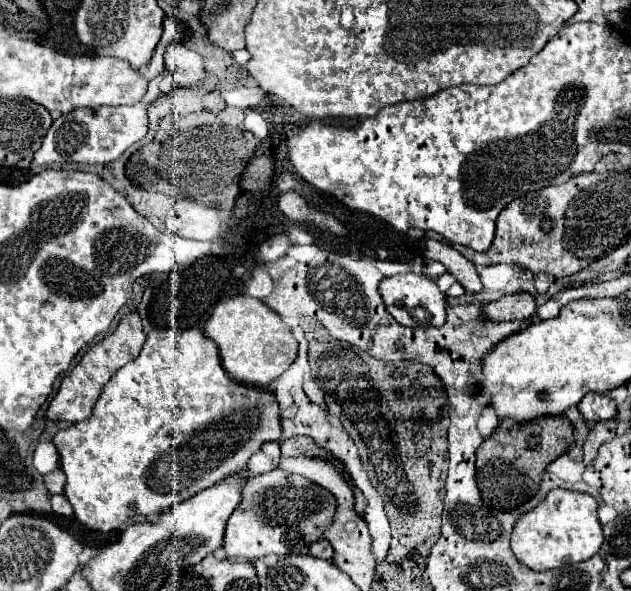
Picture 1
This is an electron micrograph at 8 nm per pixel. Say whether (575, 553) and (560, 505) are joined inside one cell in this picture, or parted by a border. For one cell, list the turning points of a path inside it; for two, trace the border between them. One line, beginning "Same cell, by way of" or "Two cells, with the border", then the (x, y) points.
Same cell, by way of (568, 547)

